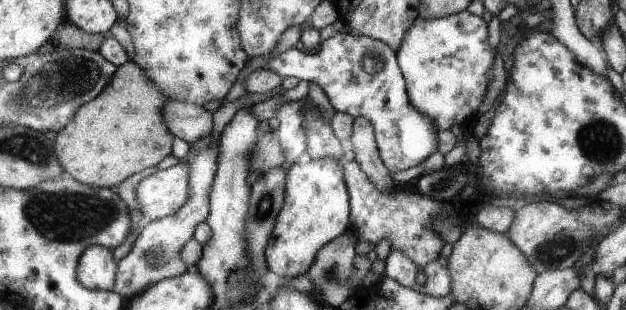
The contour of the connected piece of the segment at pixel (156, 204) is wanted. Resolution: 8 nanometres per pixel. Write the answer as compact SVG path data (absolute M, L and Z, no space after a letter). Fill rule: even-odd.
M184 157L176 164L155 171L134 186L142 223L174 214L189 200L190 166Z

